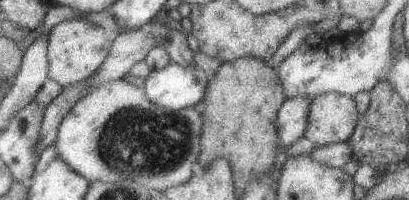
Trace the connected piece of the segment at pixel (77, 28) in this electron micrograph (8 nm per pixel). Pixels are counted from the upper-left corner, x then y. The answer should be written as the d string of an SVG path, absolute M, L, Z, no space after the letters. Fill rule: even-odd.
M83 18L55 24L48 33L47 59L48 78L61 87L87 80L107 57L112 42L107 40L103 28Z

